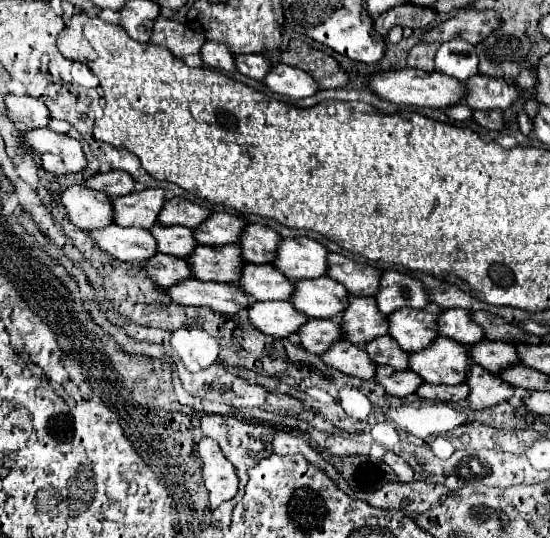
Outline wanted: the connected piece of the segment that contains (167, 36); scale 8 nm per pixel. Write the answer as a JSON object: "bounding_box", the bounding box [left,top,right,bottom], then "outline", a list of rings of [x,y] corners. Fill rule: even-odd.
{"bounding_box":[150,17,206,57],"outline":[[[158,17],[154,23],[154,33],[150,37],[152,43],[162,45],[166,49],[170,49],[176,57],[188,57],[188,55],[196,55],[200,53],[202,43],[206,43],[202,39],[202,35],[198,35],[198,31],[192,31],[190,27]]]}

